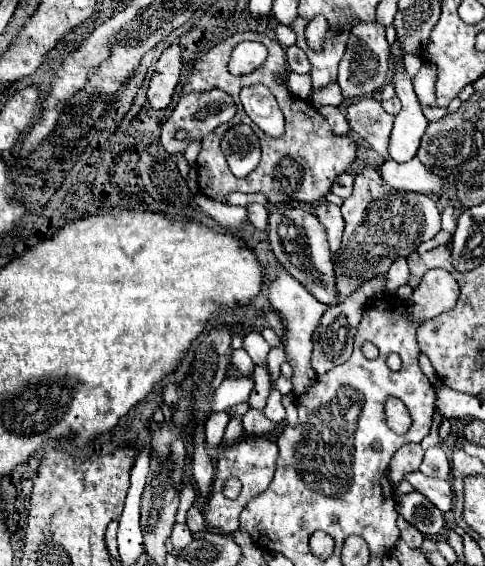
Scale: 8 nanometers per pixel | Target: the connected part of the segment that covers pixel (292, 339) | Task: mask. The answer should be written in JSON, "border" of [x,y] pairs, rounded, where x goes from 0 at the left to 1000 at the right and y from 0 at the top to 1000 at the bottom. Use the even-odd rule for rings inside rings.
{"border":[[[571,479],[567,496],[555,500],[555,535],[567,549],[575,549],[592,571],[592,588],[588,588],[588,624],[592,624],[592,638],[604,638],[604,694],[621,698],[625,691],[637,687],[637,680],[654,670],[654,659],[641,652],[641,592],[662,564],[662,557],[670,553],[674,539],[658,535],[649,525],[641,525],[641,518],[633,518],[633,511],[625,511],[625,504],[616,496],[608,496],[592,479]]]}

